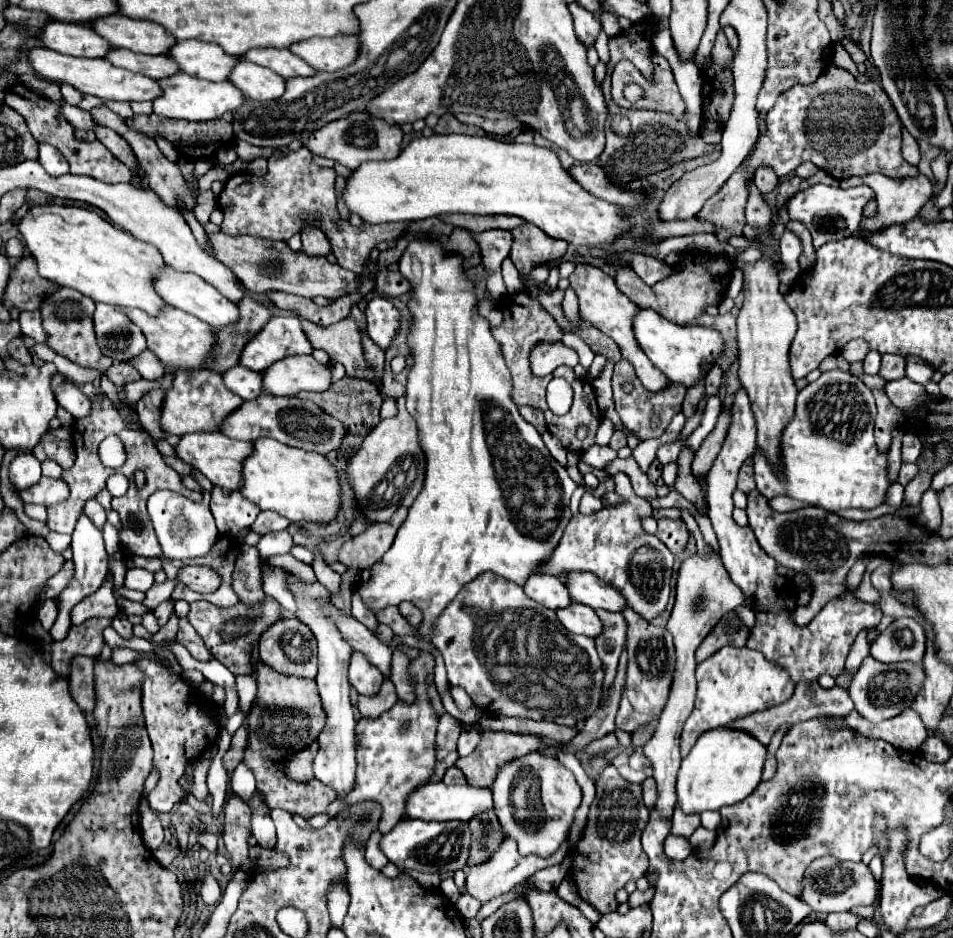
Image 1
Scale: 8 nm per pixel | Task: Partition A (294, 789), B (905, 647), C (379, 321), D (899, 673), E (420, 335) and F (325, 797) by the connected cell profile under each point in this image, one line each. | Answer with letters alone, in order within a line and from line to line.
A F
B
C
D
E

